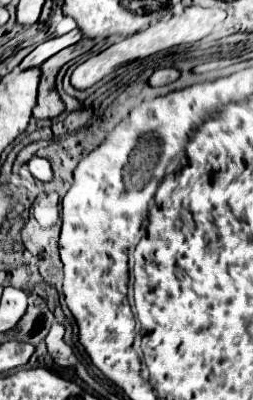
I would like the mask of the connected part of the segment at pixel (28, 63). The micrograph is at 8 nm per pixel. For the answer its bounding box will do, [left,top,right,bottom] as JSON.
[19,29,83,69]

